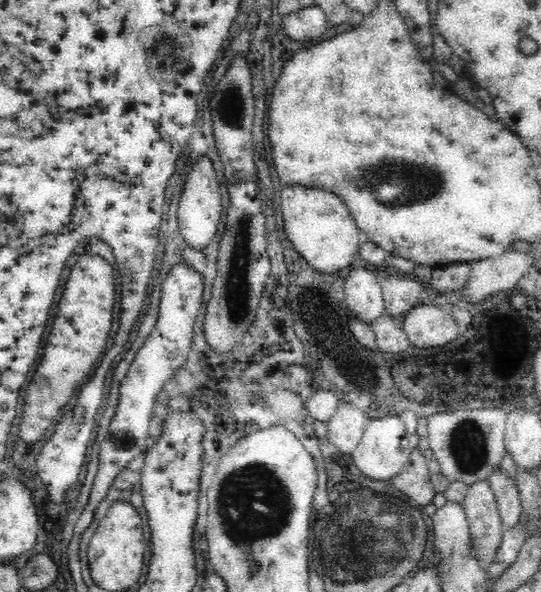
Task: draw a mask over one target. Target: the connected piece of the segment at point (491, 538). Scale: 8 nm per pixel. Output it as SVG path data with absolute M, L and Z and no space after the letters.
M487 480L477 481L468 488L463 506L474 555L485 568L493 561L504 532L495 493Z

